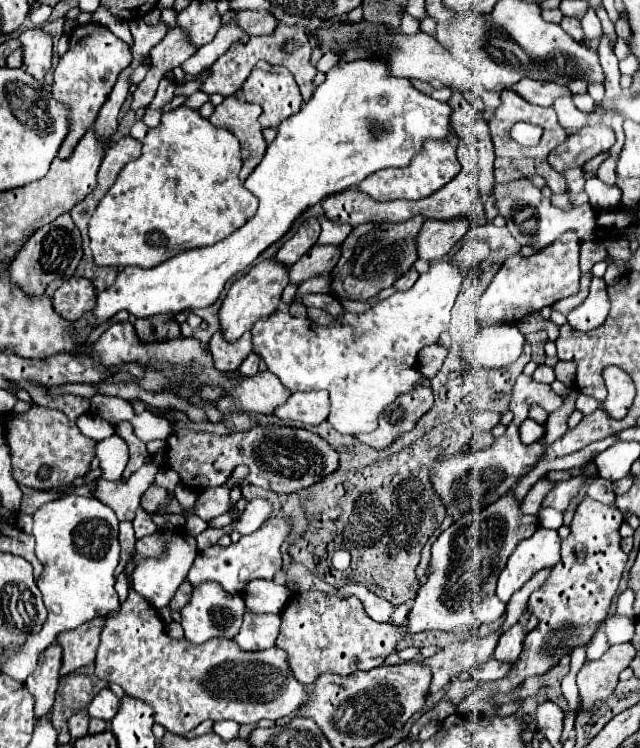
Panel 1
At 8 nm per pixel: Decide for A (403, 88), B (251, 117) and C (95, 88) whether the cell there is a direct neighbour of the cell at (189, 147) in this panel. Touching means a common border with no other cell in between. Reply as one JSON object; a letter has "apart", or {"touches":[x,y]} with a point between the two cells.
{"A":{"touches":[204,245]},"B":{"touches":[238,142]},"C":"apart"}

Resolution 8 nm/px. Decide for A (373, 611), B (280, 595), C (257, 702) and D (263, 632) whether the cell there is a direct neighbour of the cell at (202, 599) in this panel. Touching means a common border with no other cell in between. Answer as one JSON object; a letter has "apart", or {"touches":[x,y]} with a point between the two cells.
{"A":"apart","B":{"touches":[244,602]},"C":{"touches":[208,641]},"D":{"touches":[240,625]}}

